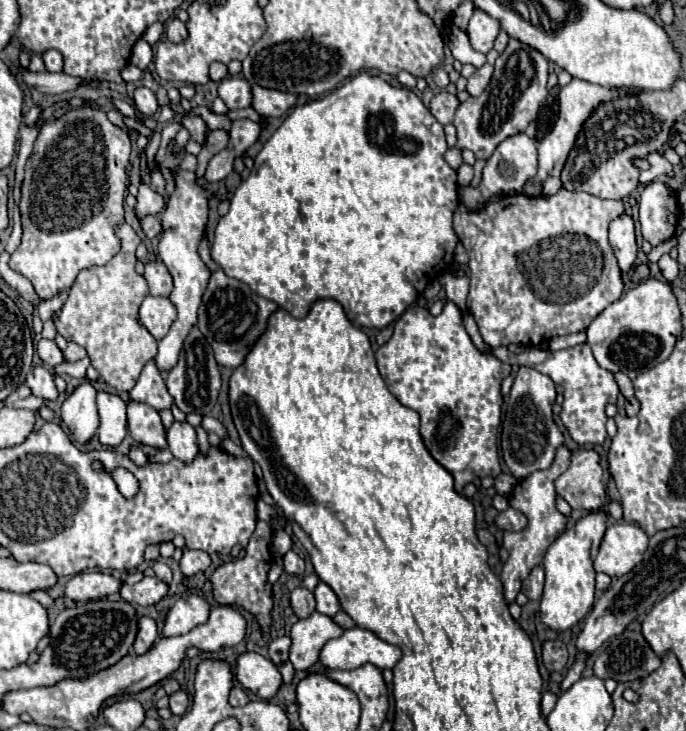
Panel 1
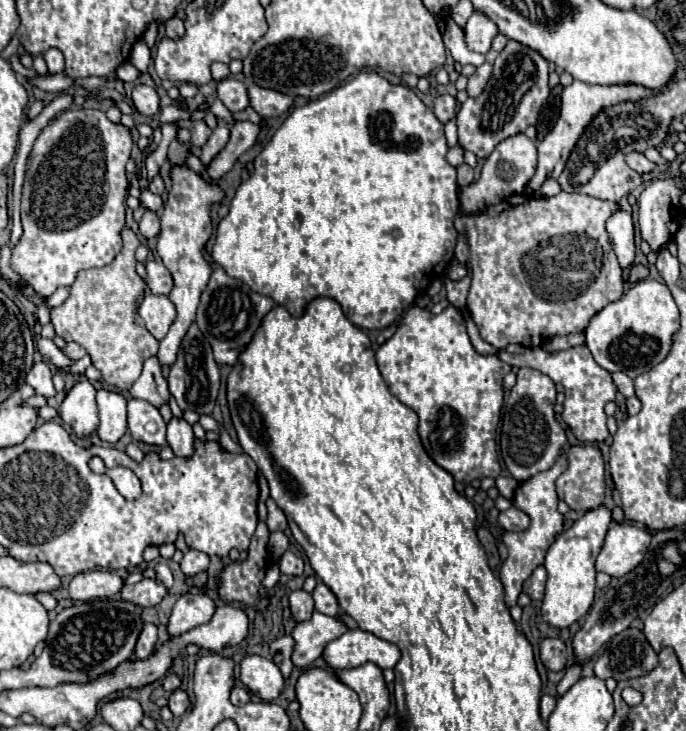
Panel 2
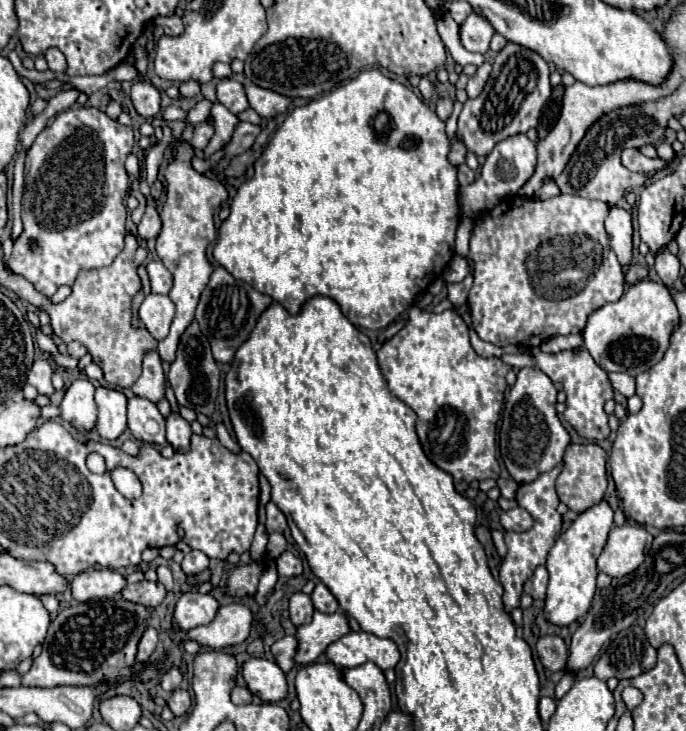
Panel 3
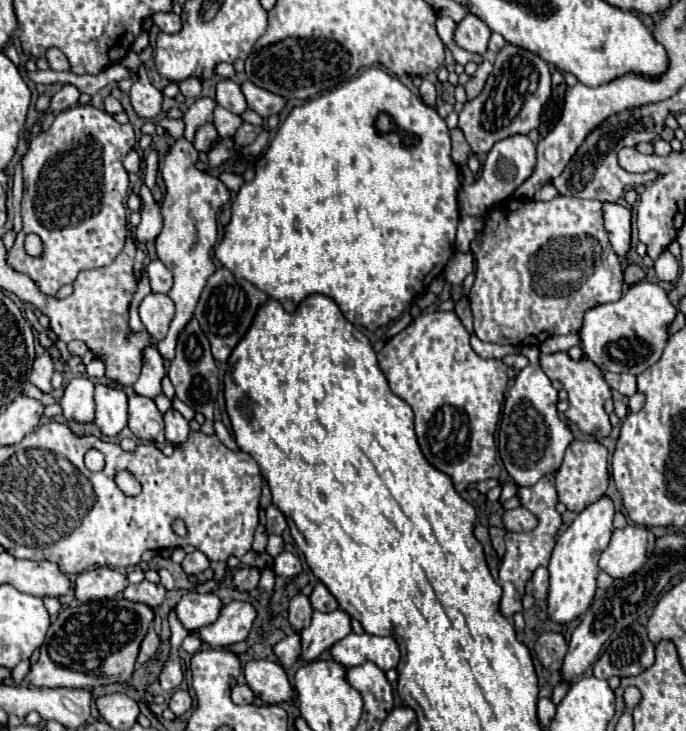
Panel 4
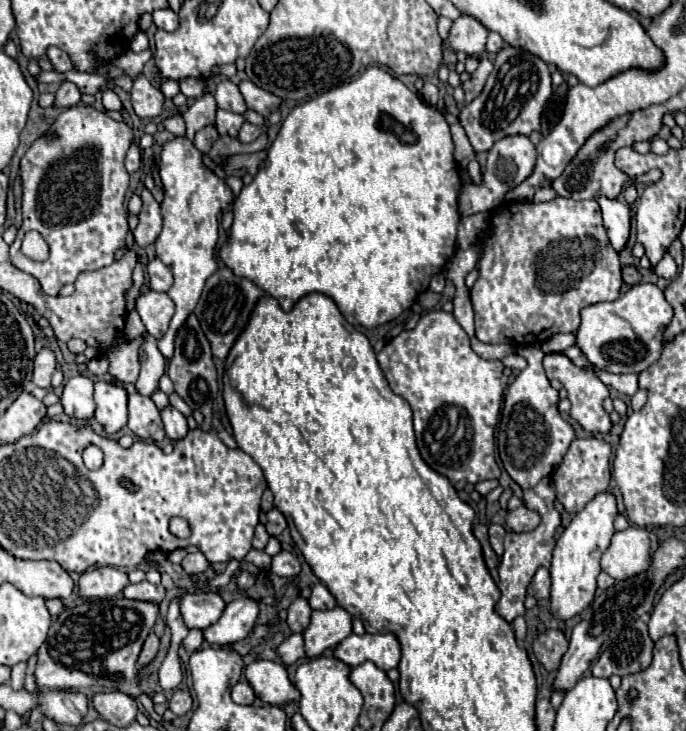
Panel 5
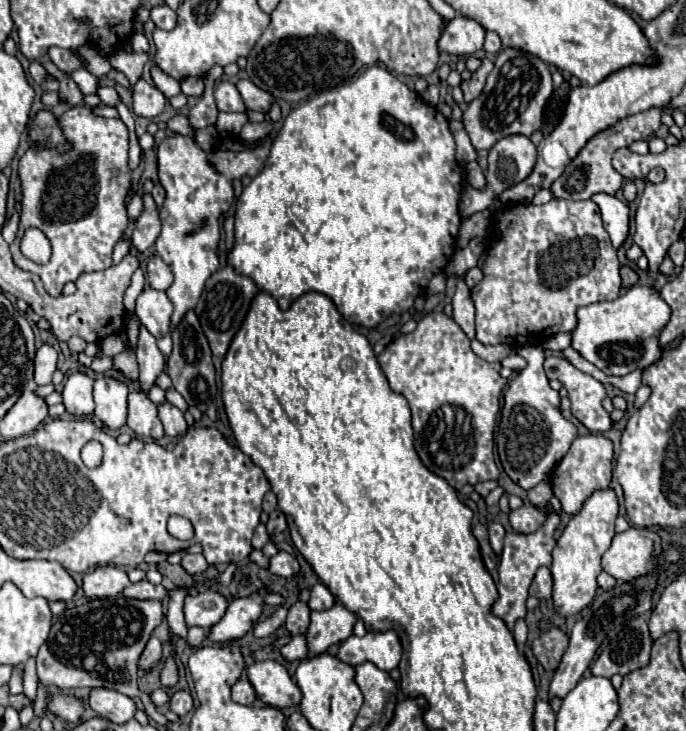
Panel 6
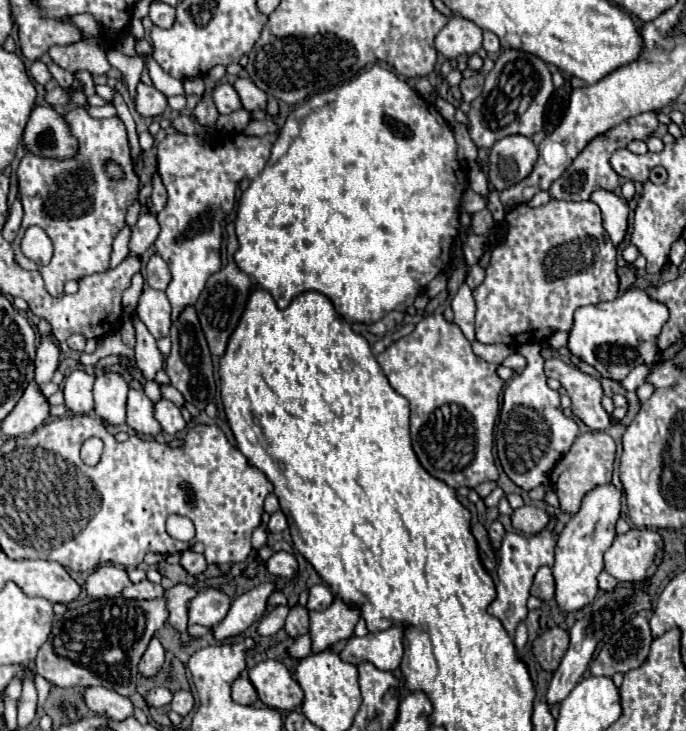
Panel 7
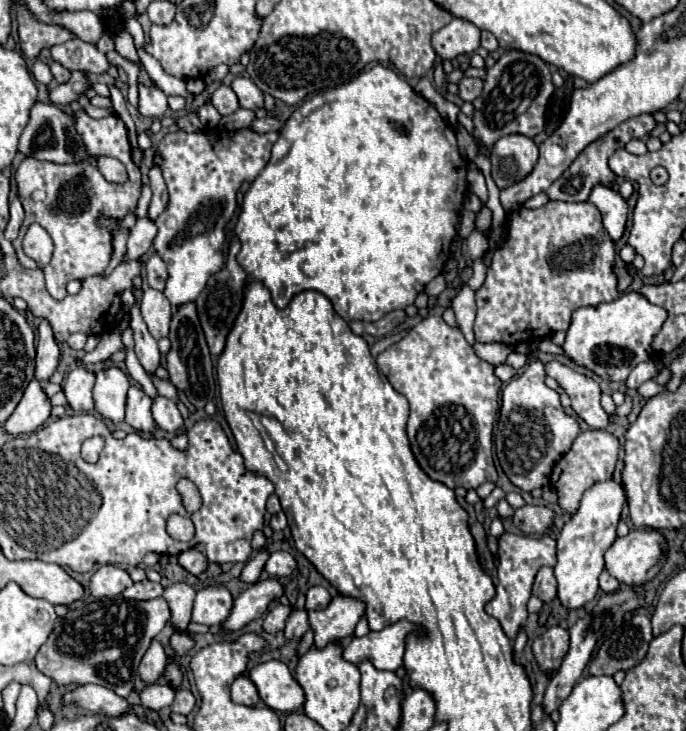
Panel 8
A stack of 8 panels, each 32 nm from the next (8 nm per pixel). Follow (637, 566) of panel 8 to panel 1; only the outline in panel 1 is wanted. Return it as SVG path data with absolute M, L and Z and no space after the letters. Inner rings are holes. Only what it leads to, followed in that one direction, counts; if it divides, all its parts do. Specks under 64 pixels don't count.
M614 522L606 528L598 556L594 558L594 570L608 576L624 576L630 572L648 548L648 536L640 526Z

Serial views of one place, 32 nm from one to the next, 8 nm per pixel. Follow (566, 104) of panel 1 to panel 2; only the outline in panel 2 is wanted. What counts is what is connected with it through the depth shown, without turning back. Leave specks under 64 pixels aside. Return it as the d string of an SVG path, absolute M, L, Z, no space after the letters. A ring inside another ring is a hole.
M574 80L570 86L566 86L560 96L558 122L546 134L546 138L538 144L538 170L536 170L536 176L528 182L528 186L536 192L546 178L560 176L572 148L576 146L576 140L580 138L580 132L584 132L588 120L592 120L592 116L596 116L596 112L600 112L600 108L604 108L604 104L616 104L616 100L640 100L640 96L650 96L650 94L652 94L652 90L640 88L634 84L630 84L630 86L594 86L594 84Z

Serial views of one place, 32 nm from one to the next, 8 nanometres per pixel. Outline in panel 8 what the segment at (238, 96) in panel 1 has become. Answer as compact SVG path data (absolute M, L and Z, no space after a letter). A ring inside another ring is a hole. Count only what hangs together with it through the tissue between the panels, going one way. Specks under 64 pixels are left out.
M222 84L214 94L212 94L212 104L214 108L222 114L222 116L228 116L232 112L236 112L240 108L238 104L238 96L234 94L234 90L226 84Z

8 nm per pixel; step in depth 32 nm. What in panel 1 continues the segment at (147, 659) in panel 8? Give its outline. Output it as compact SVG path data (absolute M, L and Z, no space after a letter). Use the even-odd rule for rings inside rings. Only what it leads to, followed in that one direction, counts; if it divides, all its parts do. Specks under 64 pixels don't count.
M140 616L138 618L138 634L134 640L134 652L144 654L154 644L156 638L158 638L158 626L156 626L154 618Z

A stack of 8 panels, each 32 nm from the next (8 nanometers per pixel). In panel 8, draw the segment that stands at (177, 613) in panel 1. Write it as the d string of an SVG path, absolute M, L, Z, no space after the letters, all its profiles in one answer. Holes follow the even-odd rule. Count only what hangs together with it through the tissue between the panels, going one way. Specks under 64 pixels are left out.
M208 586L198 590L192 604L192 622L204 626L218 626L228 618L234 598L224 586Z

